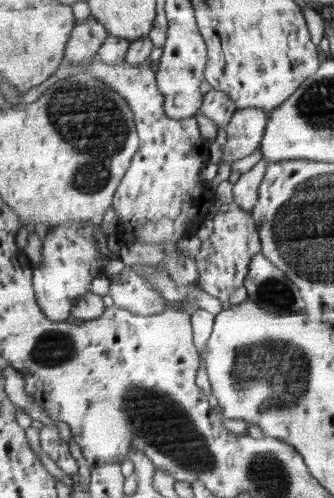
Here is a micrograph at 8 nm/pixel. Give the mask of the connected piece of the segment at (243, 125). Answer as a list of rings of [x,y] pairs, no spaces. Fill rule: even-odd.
[[[247,107],[238,109],[225,127],[226,142],[221,146],[223,164],[233,164],[255,150],[259,150],[268,125],[265,109]]]

